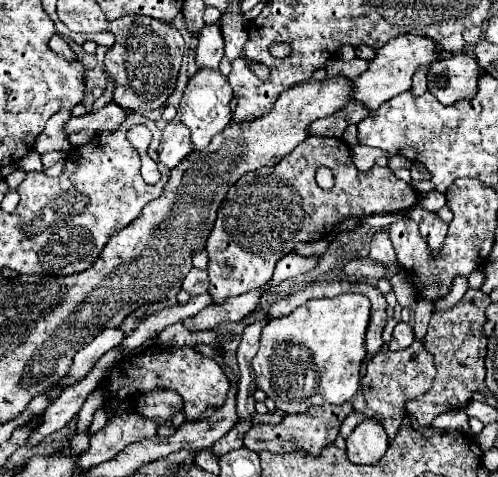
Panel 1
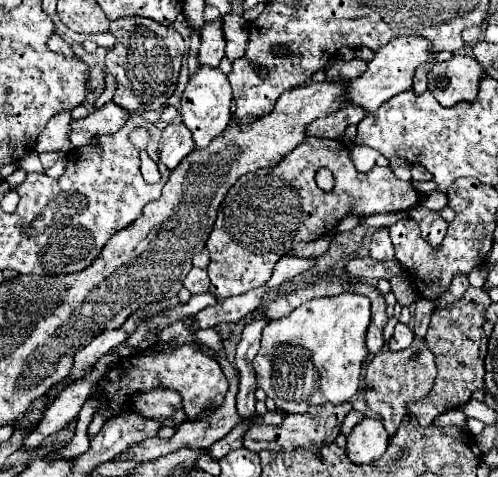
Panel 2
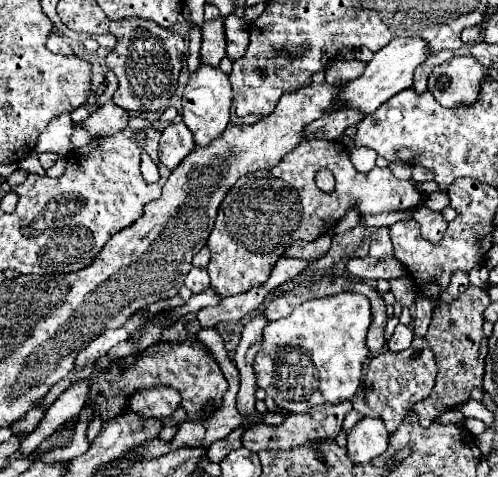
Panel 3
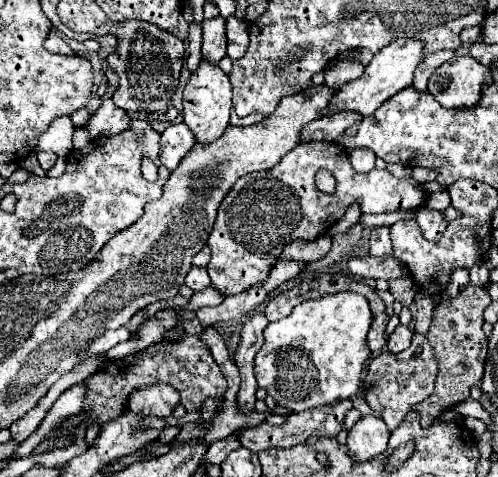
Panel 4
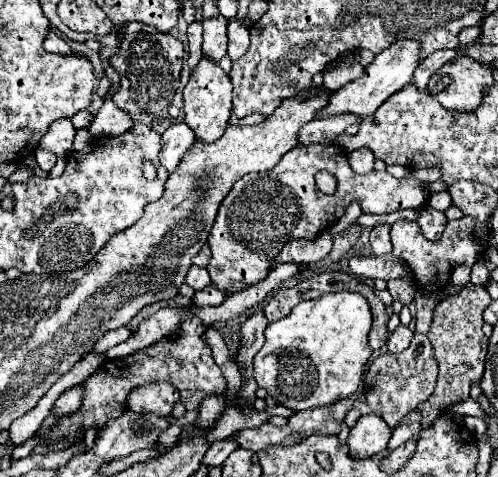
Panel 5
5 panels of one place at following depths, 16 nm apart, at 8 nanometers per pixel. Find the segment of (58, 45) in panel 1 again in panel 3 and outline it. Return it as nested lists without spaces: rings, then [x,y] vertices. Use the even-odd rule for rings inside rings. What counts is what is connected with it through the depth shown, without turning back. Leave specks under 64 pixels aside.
[[[54,32],[48,38],[48,50],[56,52],[56,54],[64,54],[64,56],[74,56],[72,48],[64,42],[64,38]]]

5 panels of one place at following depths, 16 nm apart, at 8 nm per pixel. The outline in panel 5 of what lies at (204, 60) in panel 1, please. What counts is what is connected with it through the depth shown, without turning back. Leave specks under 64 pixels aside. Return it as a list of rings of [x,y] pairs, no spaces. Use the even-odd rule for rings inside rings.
[[[216,16],[210,20],[204,20],[204,44],[202,44],[202,54],[212,60],[218,62],[224,54],[226,54],[226,18],[224,16]]]

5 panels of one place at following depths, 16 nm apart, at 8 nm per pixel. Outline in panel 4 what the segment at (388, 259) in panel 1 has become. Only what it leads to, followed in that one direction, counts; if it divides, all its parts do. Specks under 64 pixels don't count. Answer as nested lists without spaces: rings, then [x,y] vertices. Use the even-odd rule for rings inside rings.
[[[388,226],[374,228],[370,234],[370,256],[374,258],[384,258],[392,256],[392,242],[388,236]]]

